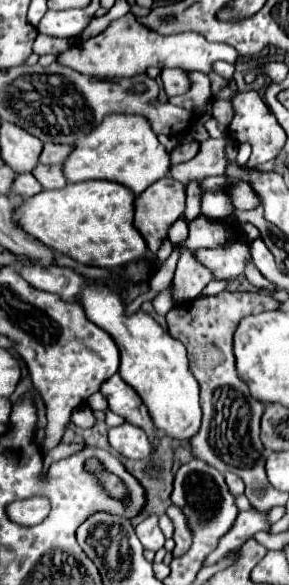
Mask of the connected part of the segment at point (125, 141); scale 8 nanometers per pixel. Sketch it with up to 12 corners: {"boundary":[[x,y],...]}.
{"boundary":[[109,113],[63,163],[69,183],[135,195],[169,175],[143,115]]}

